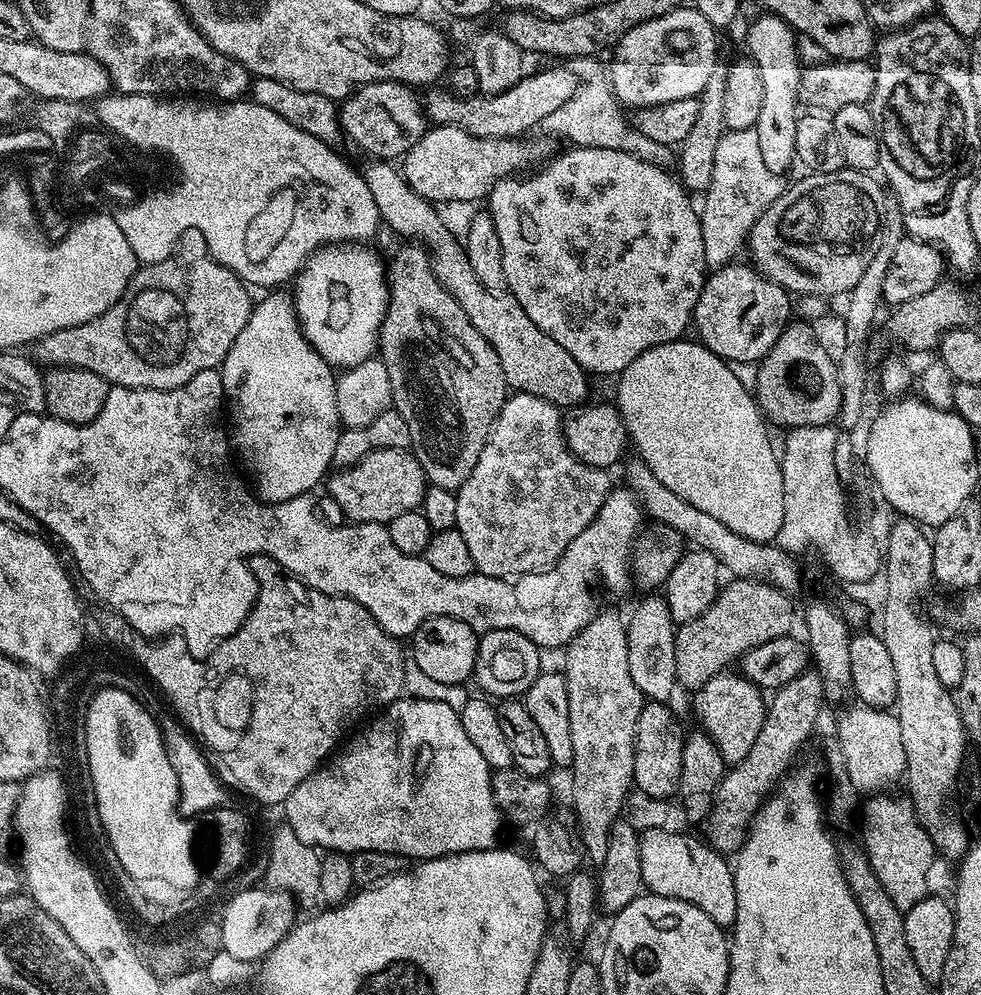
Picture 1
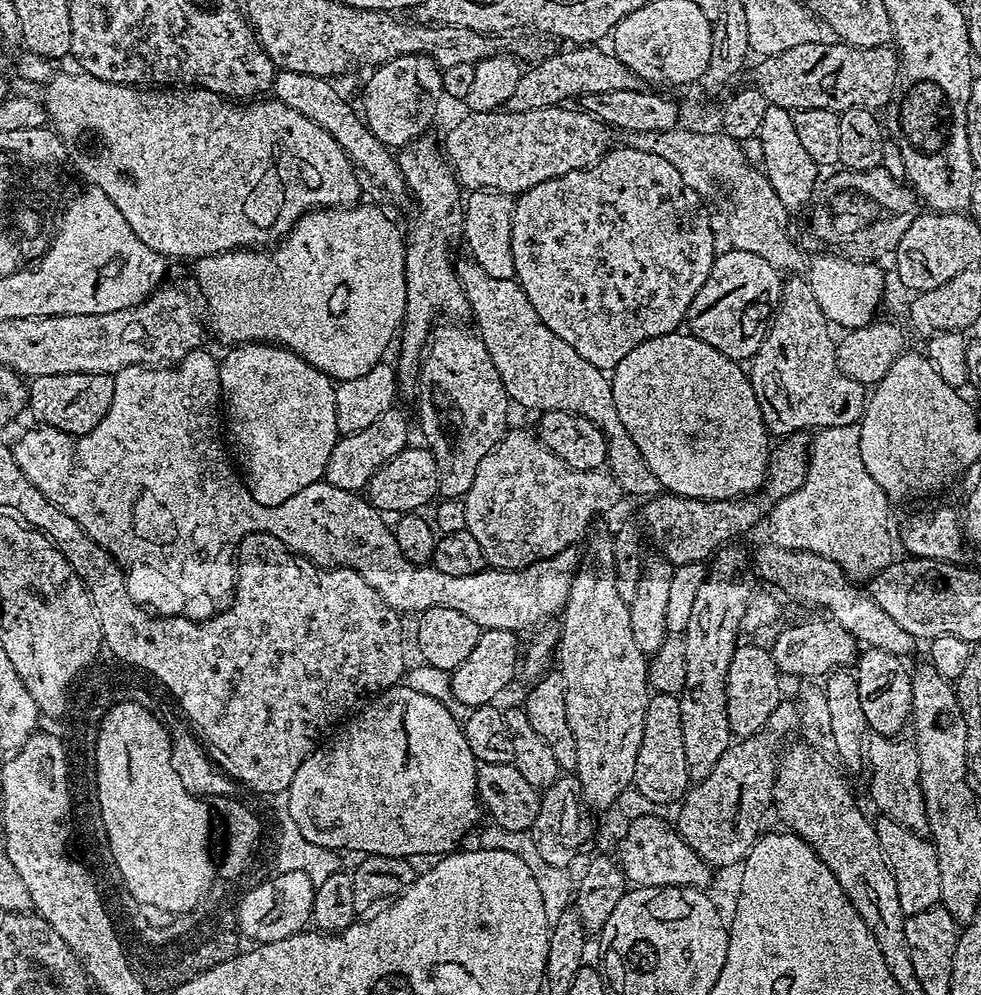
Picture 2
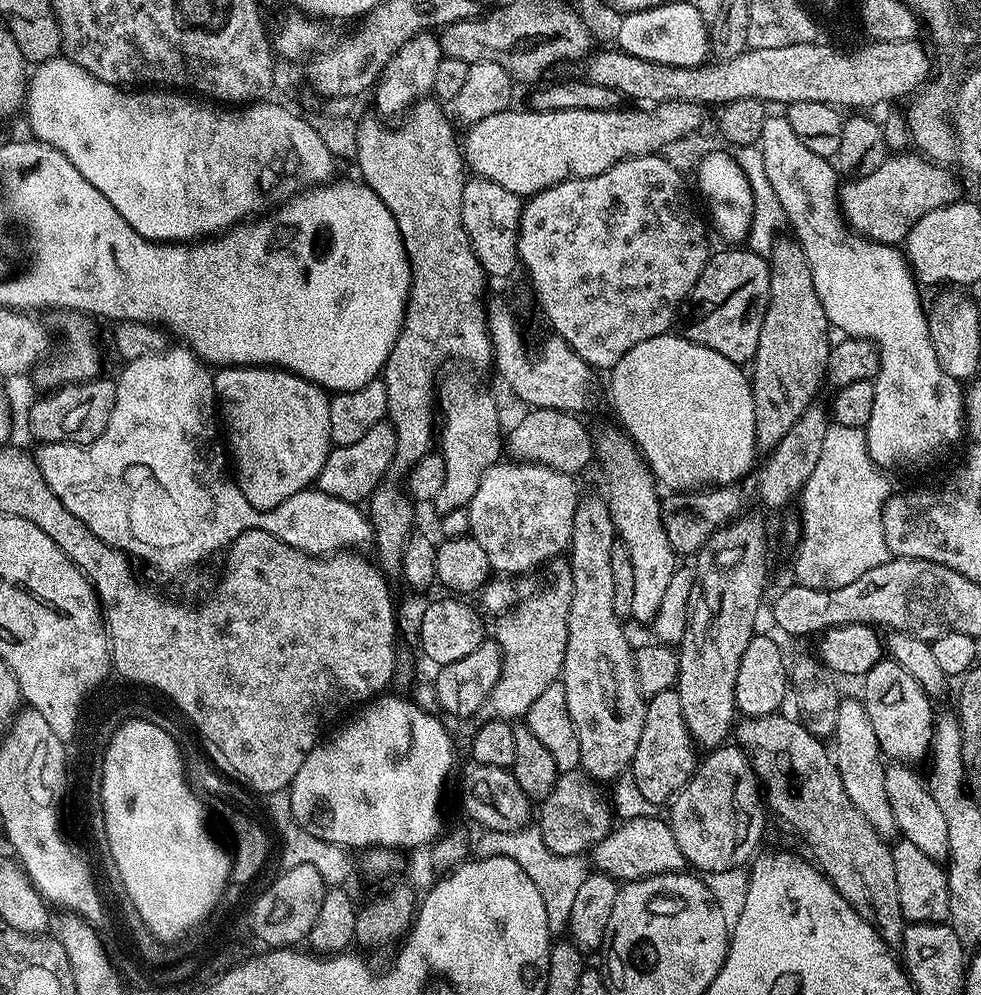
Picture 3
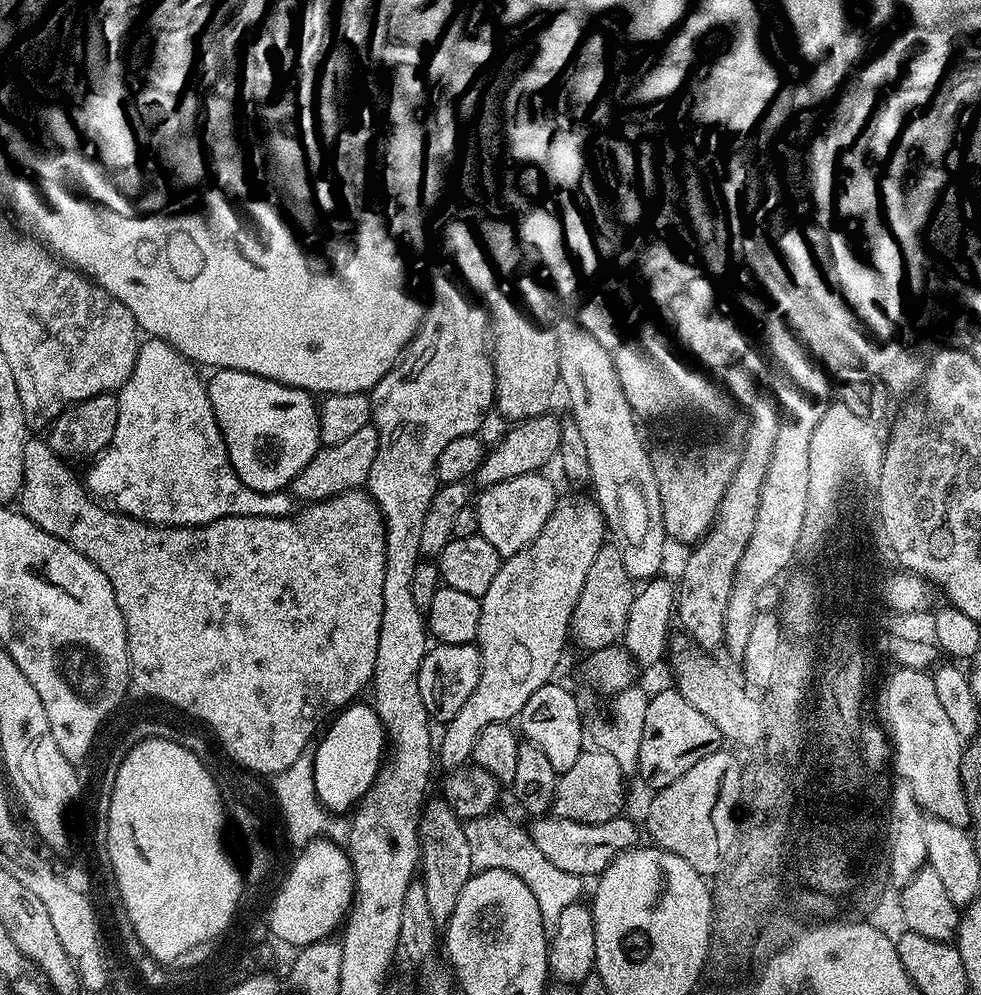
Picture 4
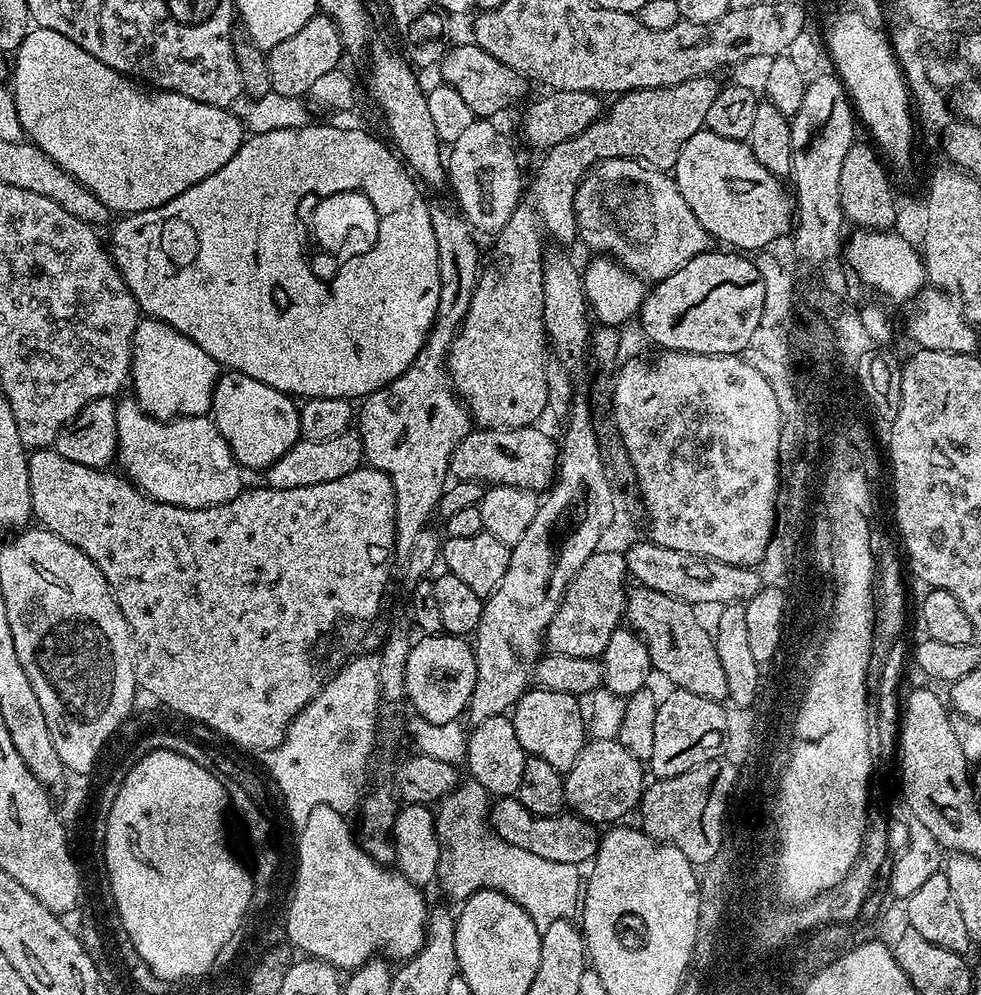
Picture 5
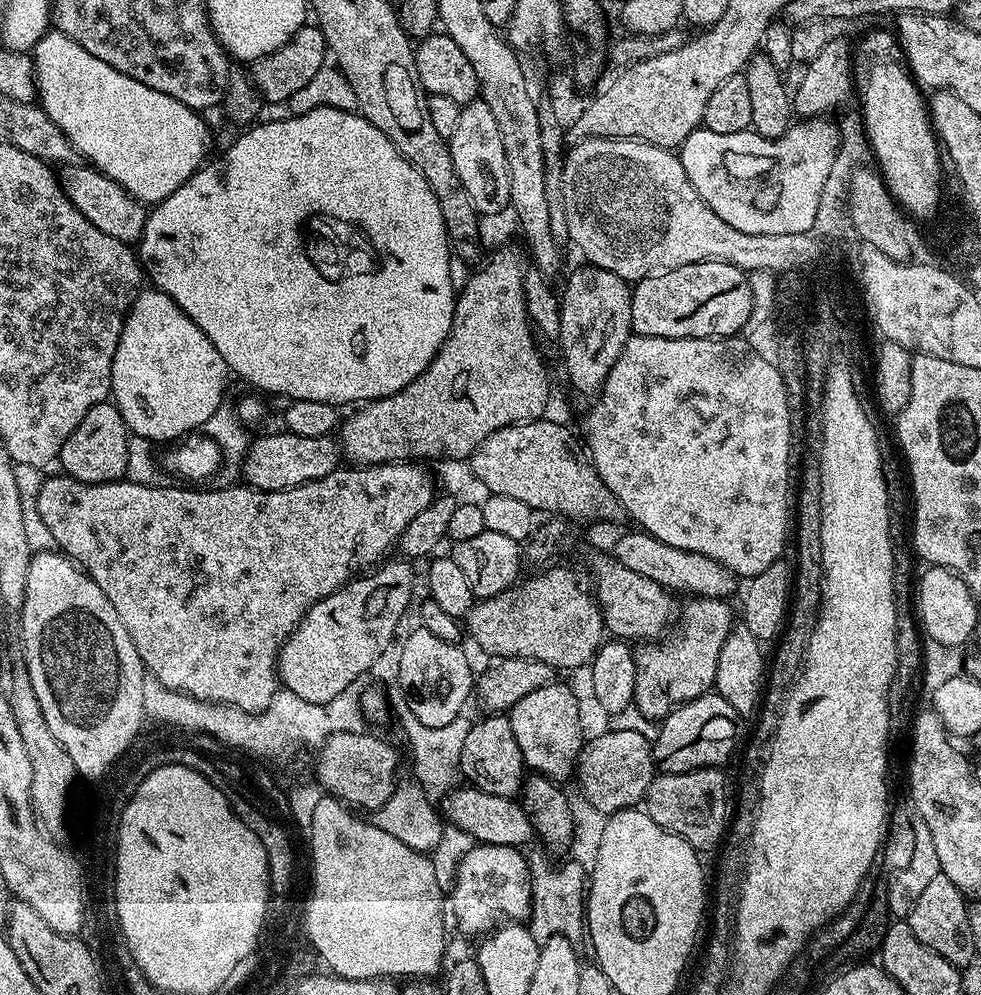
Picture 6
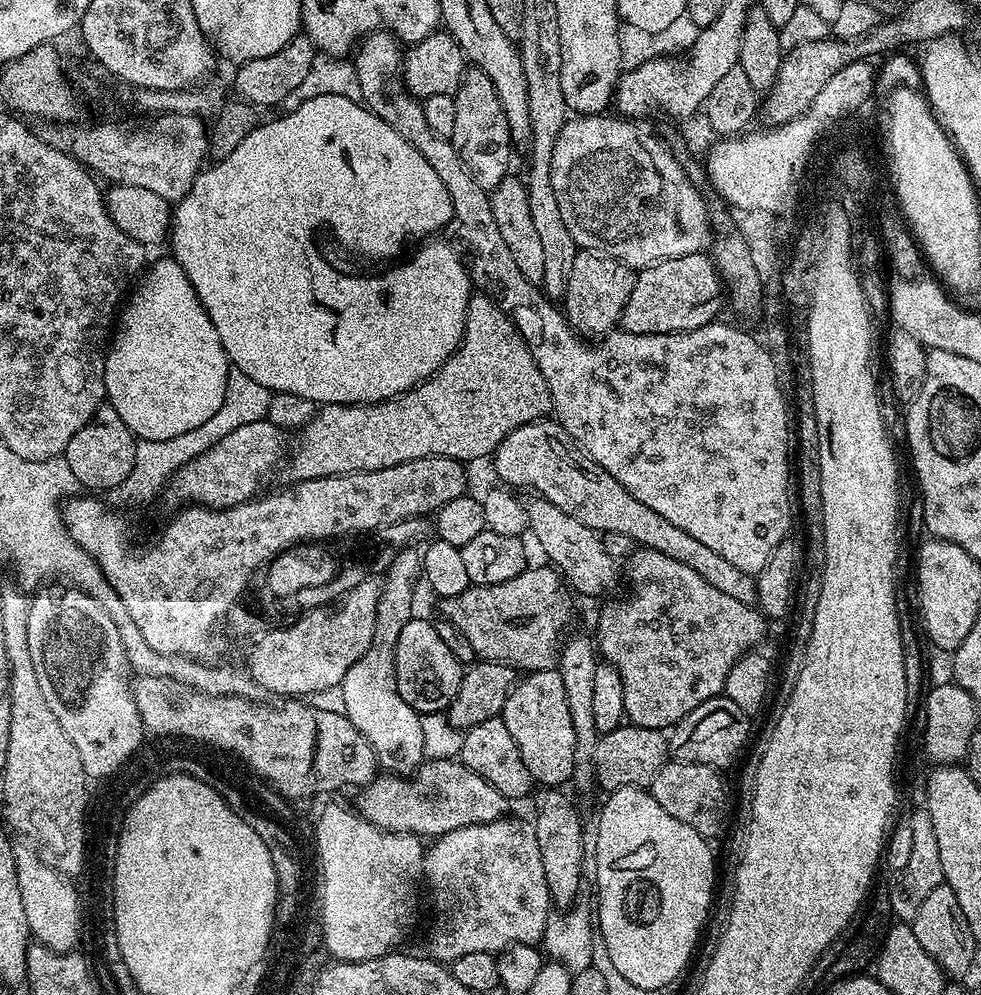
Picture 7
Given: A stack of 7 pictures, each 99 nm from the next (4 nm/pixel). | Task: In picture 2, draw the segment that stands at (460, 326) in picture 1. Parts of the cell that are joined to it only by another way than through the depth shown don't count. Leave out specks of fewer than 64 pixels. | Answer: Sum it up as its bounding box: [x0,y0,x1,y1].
[416,323,510,498]

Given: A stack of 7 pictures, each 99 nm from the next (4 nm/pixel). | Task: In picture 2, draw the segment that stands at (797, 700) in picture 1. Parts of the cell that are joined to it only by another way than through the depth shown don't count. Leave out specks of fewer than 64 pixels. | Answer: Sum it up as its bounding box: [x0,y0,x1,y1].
[674,699,800,869]

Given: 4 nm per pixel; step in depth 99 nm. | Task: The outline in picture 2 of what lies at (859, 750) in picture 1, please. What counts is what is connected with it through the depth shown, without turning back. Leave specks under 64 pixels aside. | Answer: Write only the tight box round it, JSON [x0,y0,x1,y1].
[866,735,928,834]

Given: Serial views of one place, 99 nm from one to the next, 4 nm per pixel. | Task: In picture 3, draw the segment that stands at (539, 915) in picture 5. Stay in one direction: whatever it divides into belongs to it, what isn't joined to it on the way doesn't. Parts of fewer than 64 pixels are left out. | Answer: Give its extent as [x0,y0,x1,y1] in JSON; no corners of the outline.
[472,826,588,936]

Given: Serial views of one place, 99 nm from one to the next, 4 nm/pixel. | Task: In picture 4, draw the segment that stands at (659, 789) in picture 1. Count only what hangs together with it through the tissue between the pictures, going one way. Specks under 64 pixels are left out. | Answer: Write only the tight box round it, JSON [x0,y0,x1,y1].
[638,686,722,790]

